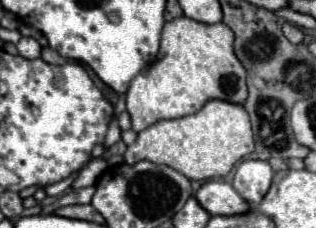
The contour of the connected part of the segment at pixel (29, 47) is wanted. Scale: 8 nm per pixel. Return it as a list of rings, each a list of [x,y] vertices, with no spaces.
[[[22,37],[16,47],[18,47],[18,53],[26,59],[38,59],[40,57],[40,43],[32,37]]]

